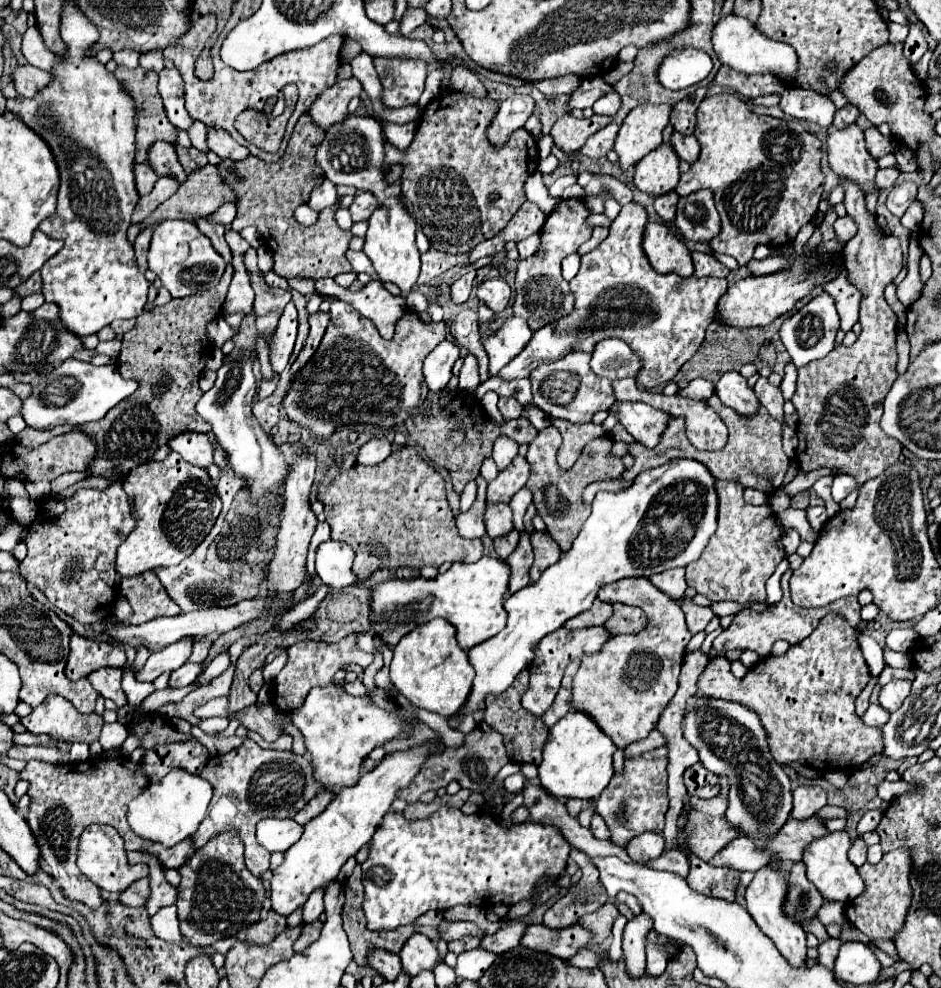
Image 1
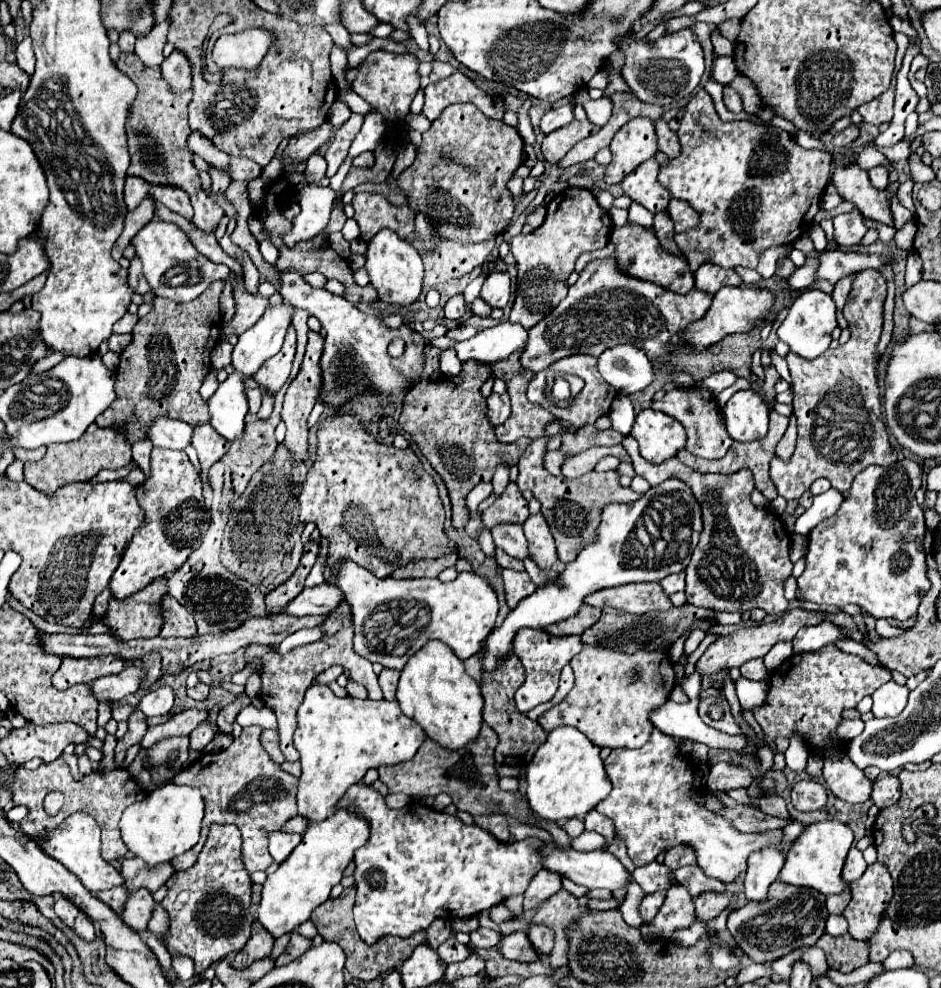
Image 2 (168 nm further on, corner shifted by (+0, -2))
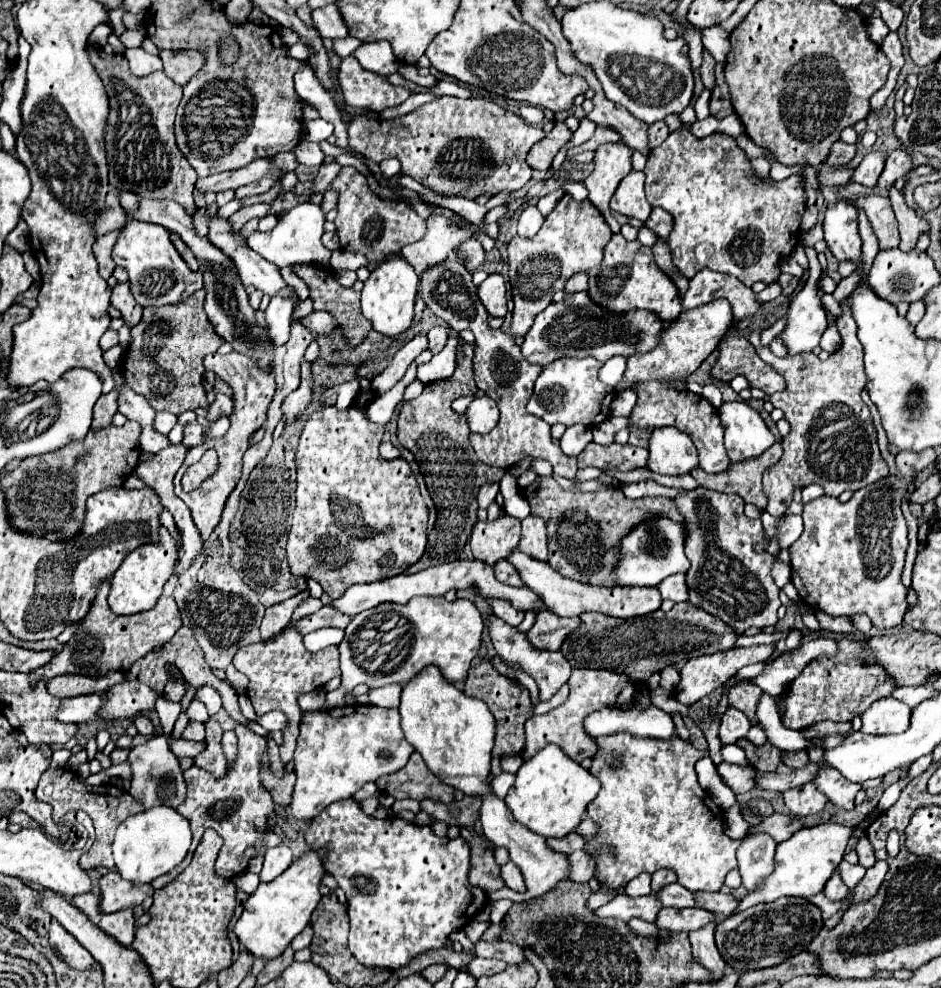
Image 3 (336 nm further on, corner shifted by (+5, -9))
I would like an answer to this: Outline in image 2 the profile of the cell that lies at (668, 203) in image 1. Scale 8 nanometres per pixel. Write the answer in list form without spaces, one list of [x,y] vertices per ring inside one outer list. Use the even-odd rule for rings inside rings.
[[[661,211],[661,213],[655,215],[653,229],[655,229],[655,235],[657,235],[661,247],[663,247],[667,253],[671,253],[671,255],[681,255],[679,247],[677,247],[675,241],[673,241],[673,235],[675,235],[675,231],[673,231],[673,221],[671,221],[671,217],[669,217],[665,211]]]

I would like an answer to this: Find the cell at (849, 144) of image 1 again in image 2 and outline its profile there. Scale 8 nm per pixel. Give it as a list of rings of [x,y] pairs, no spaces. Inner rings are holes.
[[[857,163],[837,169],[833,173],[833,183],[839,195],[845,201],[851,201],[865,217],[877,223],[895,227],[895,221],[887,203],[887,193],[881,189],[875,189],[867,177],[867,171],[863,171]]]

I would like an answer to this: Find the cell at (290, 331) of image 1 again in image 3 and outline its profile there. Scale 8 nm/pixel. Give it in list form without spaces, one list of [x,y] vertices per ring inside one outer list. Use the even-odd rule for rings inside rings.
[[[218,352],[216,354],[208,354],[204,358],[204,368],[206,370],[212,370],[216,376],[220,376],[224,382],[228,382],[228,386],[234,390],[234,414],[230,416],[230,422],[232,424],[230,424],[228,434],[222,440],[210,440],[206,436],[202,446],[188,450],[186,460],[184,460],[184,466],[178,470],[176,478],[174,478],[174,492],[190,508],[192,518],[194,518],[194,524],[198,526],[202,538],[210,536],[210,532],[218,524],[220,514],[222,514],[222,508],[224,508],[224,502],[226,502],[226,496],[234,490],[234,484],[240,478],[240,472],[242,472],[242,454],[248,448],[250,434],[254,430],[258,430],[266,422],[266,412],[268,412],[268,406],[270,406],[272,396],[276,392],[276,372],[274,372],[274,366],[270,366],[270,368],[264,370],[252,358],[248,358],[244,354],[238,354],[238,352],[232,352],[232,354],[226,354],[226,356],[222,356]],[[202,448],[214,448],[218,452],[218,470],[212,476],[208,476],[196,490],[184,492],[182,490],[182,484],[180,484],[182,474],[184,474],[184,470],[190,464],[196,462],[196,458],[202,456]]]

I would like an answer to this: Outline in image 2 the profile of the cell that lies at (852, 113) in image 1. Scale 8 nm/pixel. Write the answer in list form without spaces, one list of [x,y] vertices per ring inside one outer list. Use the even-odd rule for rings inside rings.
[[[849,125],[845,131],[841,131],[841,133],[837,133],[837,135],[833,137],[833,145],[835,145],[835,147],[847,147],[847,145],[851,145],[857,137],[859,137],[859,127],[857,127],[857,125]]]

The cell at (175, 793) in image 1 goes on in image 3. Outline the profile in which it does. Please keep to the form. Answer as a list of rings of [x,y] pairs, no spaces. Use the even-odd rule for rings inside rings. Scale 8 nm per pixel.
[[[160,804],[140,814],[128,816],[116,830],[112,852],[116,870],[124,880],[130,882],[152,882],[154,878],[170,872],[178,866],[186,854],[188,844],[192,844],[192,828],[190,822],[172,806]]]

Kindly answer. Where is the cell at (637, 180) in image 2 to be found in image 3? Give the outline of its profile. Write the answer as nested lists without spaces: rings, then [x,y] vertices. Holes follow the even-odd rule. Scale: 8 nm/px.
[[[632,170],[620,182],[620,188],[614,192],[614,196],[610,200],[610,208],[624,216],[634,216],[642,222],[648,220],[652,206],[648,204],[646,196],[644,196],[644,172]]]

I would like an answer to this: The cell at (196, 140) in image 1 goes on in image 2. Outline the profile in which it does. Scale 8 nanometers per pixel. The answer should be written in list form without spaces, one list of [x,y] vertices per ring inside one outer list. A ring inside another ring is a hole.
[[[215,167],[209,169],[209,175],[212,179],[211,189],[213,193],[216,195],[223,194],[231,182],[230,176],[225,175],[225,173],[219,173]]]

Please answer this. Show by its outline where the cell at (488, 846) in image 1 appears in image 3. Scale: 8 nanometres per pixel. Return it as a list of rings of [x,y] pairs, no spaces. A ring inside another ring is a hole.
[[[346,798],[330,804],[310,822],[306,842],[310,848],[328,850],[326,870],[336,878],[348,898],[350,952],[364,966],[378,966],[386,970],[404,966],[412,956],[444,946],[450,932],[462,930],[466,922],[484,906],[486,892],[482,888],[472,888],[468,882],[470,846],[462,836],[454,840],[448,836],[440,838],[430,826],[418,826],[398,816],[378,820],[364,814],[358,800]]]

